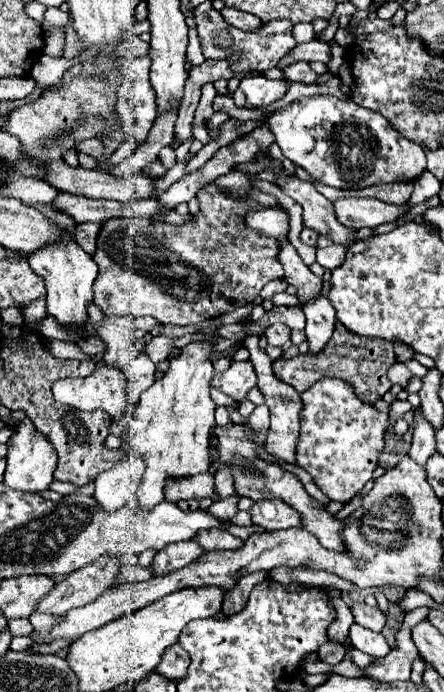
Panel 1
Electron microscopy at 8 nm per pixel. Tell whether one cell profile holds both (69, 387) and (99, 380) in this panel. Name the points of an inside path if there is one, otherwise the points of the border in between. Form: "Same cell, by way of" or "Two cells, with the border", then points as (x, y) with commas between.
Same cell, by way of (70, 394), (89, 386)

